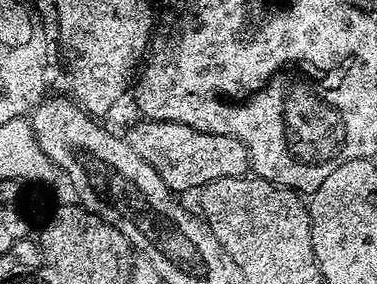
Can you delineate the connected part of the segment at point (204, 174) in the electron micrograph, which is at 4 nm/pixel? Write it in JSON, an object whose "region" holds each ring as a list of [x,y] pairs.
{"region":[[[140,120],[137,126],[129,128],[126,141],[134,152],[138,152],[138,156],[142,156],[142,160],[146,160],[146,164],[150,164],[150,168],[154,168],[154,172],[158,172],[160,179],[173,192],[199,191],[219,178],[245,177],[250,170],[248,149],[237,138],[207,134],[180,122]]]}

